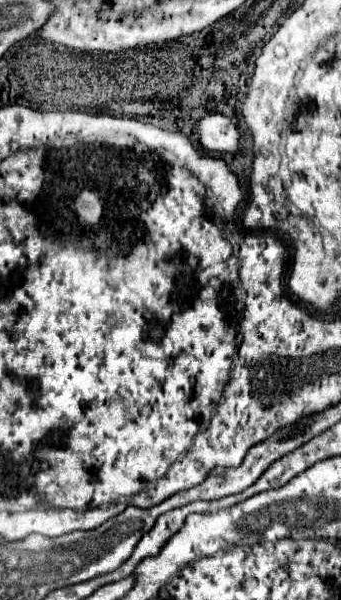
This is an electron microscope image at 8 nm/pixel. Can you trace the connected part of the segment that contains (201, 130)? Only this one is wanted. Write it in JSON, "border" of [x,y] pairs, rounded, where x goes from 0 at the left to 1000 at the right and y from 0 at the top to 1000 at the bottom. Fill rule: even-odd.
{"border":[[[613,190],[584,197],[566,210],[578,237],[601,250],[630,253],[695,253],[701,250],[701,217],[654,190]]]}

